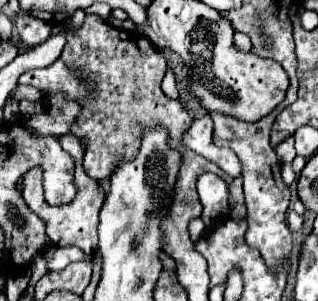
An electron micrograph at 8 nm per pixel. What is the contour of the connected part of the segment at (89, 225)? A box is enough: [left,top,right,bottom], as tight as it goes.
[23,134,105,256]

